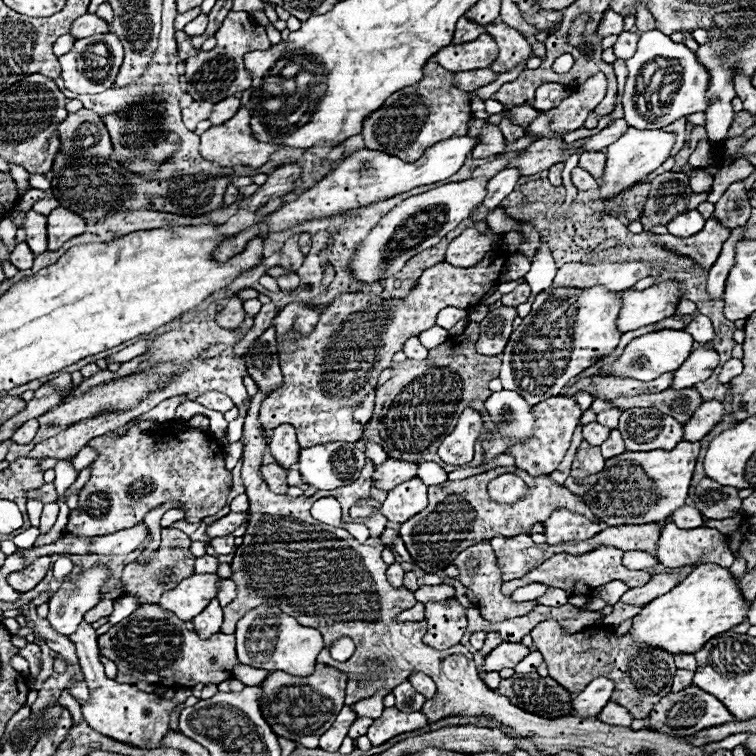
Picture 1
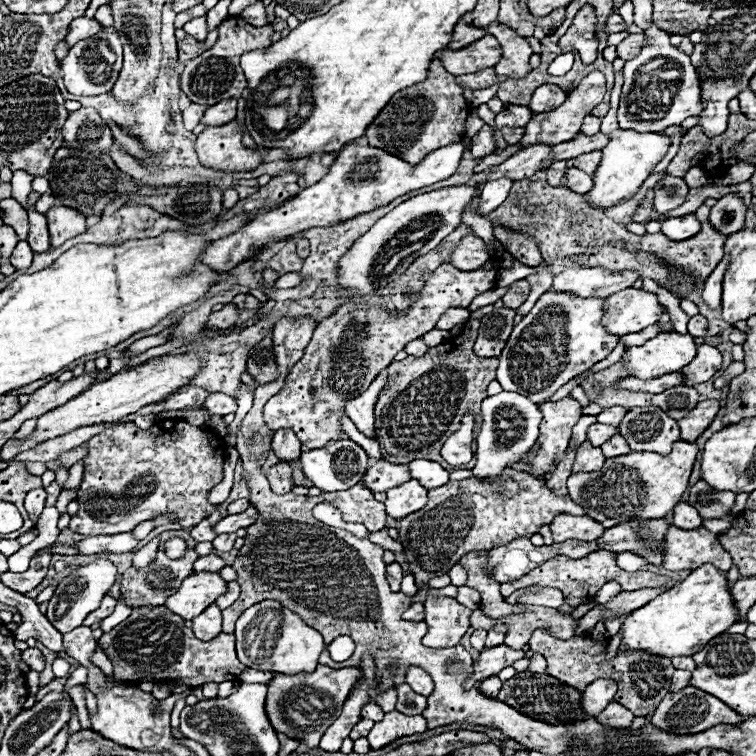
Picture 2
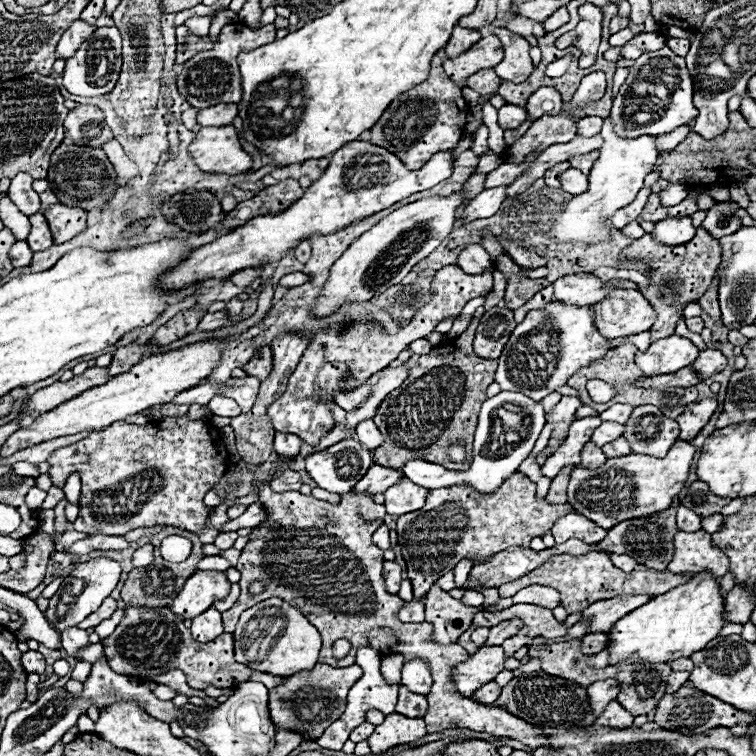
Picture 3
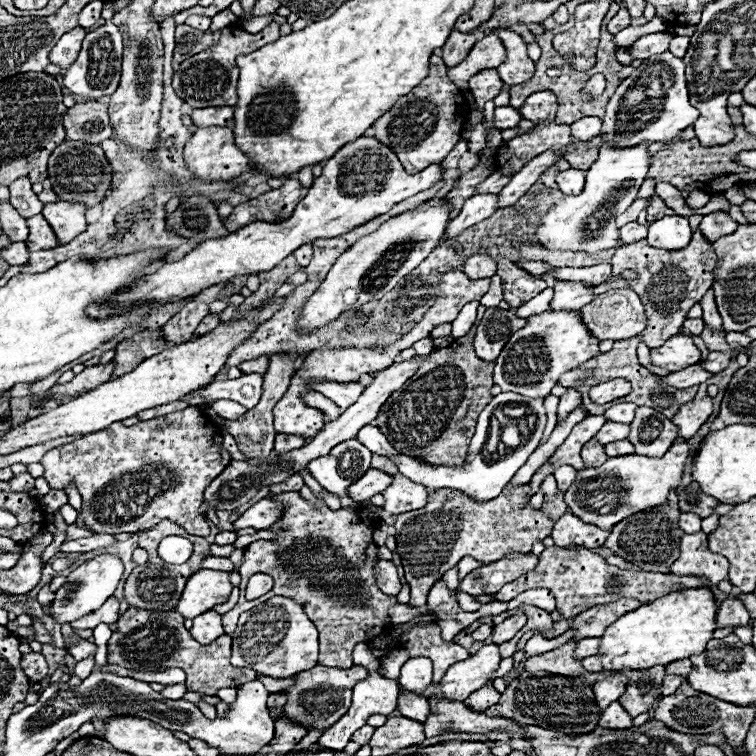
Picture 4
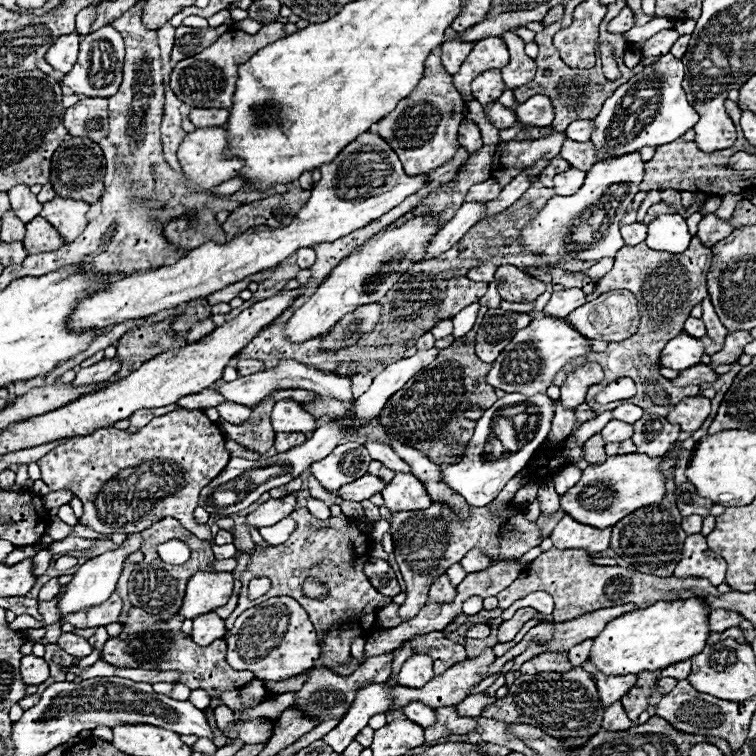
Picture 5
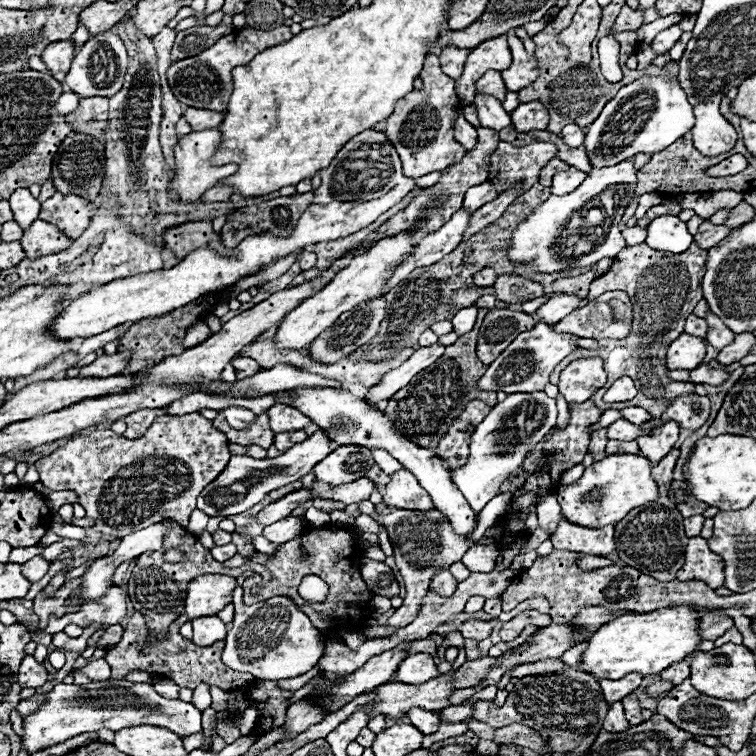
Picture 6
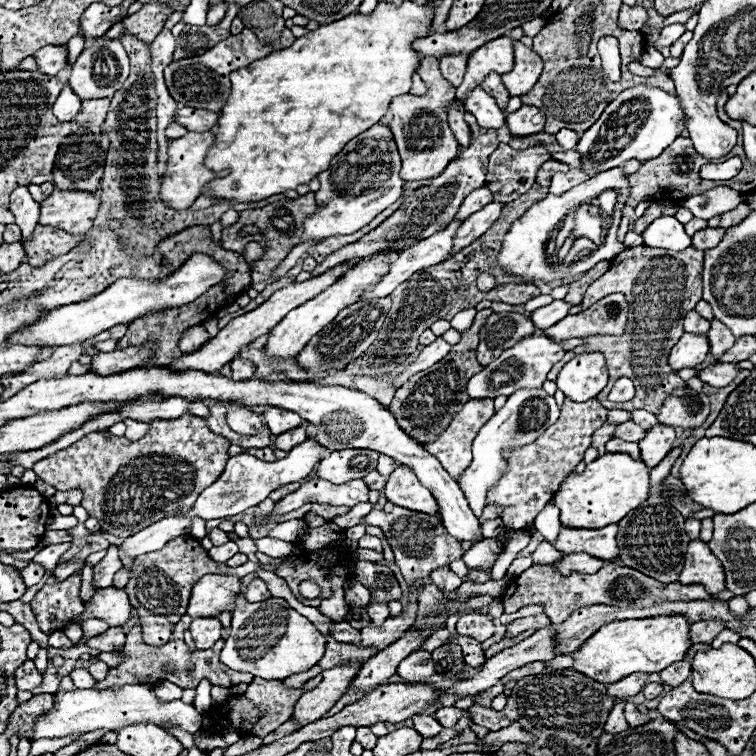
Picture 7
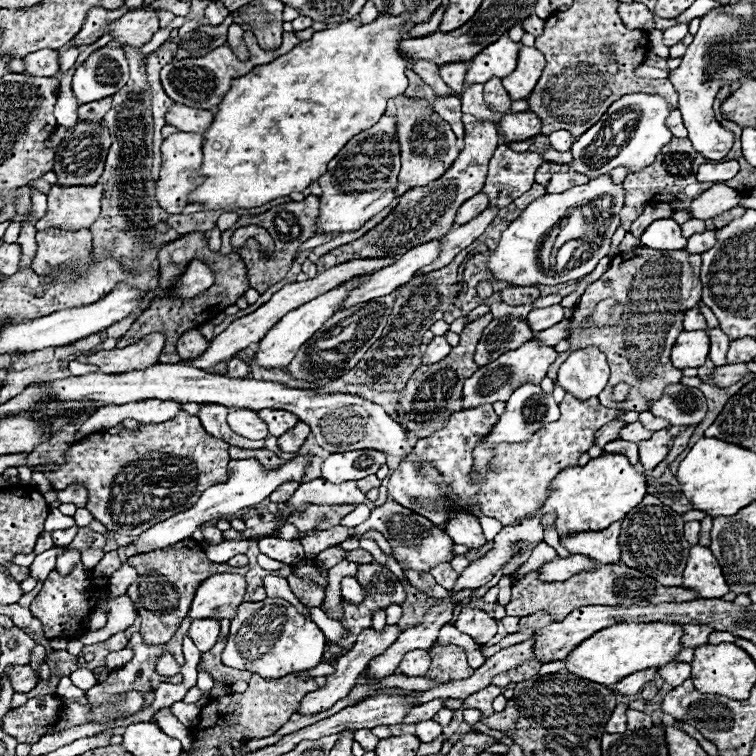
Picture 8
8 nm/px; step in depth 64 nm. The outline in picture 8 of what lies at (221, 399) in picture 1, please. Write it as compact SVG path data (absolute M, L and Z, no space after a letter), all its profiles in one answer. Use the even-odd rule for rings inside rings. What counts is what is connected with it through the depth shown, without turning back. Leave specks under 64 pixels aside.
M232 410L228 414L228 424L236 434L248 440L266 440L270 436L268 426L254 410Z

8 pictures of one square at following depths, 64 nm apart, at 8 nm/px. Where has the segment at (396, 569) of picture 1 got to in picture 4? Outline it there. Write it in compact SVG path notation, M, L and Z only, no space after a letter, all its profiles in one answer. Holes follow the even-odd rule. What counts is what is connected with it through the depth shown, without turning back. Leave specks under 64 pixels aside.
M378 560L376 566L374 566L374 574L376 574L376 584L380 586L380 590L384 594L396 596L400 592L402 584L400 584L396 566L390 560Z

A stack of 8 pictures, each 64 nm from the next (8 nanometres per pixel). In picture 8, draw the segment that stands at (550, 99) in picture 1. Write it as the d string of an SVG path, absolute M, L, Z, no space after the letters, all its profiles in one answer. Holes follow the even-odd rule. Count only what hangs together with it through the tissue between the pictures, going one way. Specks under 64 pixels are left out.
M530 110L516 112L516 114L504 114L502 120L498 122L498 128L504 132L506 144L514 140L528 140L540 134L540 118Z

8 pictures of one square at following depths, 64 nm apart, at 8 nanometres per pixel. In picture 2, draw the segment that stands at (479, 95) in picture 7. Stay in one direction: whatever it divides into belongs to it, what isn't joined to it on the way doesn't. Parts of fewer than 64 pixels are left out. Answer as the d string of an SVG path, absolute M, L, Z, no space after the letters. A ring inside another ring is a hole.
M506 104L502 108L502 112L496 114L496 126L498 128L518 128L520 124L528 124L528 120L532 118L532 112L528 110L528 106L514 106L514 104Z

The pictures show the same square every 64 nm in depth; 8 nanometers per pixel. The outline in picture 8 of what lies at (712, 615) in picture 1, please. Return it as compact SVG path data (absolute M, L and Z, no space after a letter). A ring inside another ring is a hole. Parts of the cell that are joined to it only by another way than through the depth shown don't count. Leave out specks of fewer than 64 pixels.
M666 622L614 624L586 638L582 644L578 644L566 658L566 670L580 678L586 678L610 688L632 672L640 672L644 668L662 668L664 664L672 662L672 658L682 648L680 646L682 634L684 632L680 624L666 624Z

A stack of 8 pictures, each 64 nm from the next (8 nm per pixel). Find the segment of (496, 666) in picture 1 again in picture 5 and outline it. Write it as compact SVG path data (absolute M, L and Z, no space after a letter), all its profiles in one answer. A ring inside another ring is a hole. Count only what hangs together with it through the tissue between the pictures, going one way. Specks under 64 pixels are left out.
M488 648L488 650L484 650L478 658L464 660L464 662L460 662L460 664L448 668L444 674L434 676L424 688L408 688L408 686L396 684L396 686L392 686L392 690L390 690L390 696L392 696L392 706L390 706L390 710L392 710L392 712L394 712L394 710L402 710L406 704L412 704L412 702L422 702L422 704L428 704L430 708L442 708L442 706L456 706L456 704L460 704L460 702L466 698L468 690L470 690L472 686L476 686L476 684L482 680L480 674L484 674L484 672L492 666L494 658L496 658L496 656L492 654L492 648Z

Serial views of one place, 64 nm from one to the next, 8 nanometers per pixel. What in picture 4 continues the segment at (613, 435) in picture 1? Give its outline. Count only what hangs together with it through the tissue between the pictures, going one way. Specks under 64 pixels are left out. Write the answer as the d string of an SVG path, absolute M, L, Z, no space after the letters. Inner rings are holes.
M620 440L620 442L612 442L612 444L606 444L606 454L608 456L624 456L628 452L634 452L634 446L628 442L628 440Z

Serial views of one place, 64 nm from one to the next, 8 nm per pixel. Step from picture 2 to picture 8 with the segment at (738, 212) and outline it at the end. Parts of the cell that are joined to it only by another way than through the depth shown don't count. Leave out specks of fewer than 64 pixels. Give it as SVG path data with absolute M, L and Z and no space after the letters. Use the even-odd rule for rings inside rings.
M706 230L706 232L702 232L702 234L690 236L684 250L690 252L690 254L702 254L702 252L706 252L708 248L712 248L714 242L716 242L716 232L714 232L714 230Z

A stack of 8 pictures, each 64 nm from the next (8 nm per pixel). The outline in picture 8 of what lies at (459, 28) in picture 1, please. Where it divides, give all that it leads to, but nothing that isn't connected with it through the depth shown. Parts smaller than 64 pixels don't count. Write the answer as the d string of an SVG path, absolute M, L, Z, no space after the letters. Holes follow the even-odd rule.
M464 62L446 64L446 66L440 68L440 76L442 76L442 80L446 82L446 86L448 86L456 96L462 92L466 70L468 70L468 64L464 64Z

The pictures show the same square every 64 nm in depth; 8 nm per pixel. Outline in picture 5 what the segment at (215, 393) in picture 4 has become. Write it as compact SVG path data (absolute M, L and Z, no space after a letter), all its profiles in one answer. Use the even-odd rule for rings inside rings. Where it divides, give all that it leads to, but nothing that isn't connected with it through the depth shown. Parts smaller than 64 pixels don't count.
M280 360L272 370L264 370L264 372L256 372L250 376L240 376L234 382L224 382L218 392L232 402L240 402L240 404L254 404L260 402L264 396L268 396L274 390L294 390L294 388L302 388L302 390L312 390L324 396L336 396L338 400L354 400L352 398L352 390L350 390L350 380L342 378L342 376L334 376L334 374L324 374L318 370L312 370L296 360Z

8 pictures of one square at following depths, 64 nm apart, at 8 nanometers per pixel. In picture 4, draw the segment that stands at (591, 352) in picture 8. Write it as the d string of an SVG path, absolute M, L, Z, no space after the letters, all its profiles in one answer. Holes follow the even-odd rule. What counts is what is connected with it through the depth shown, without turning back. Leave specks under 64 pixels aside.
M566 388L566 394L560 396L560 404L558 404L558 416L564 418L566 414L570 414L572 410L576 410L582 404L582 394L576 388Z

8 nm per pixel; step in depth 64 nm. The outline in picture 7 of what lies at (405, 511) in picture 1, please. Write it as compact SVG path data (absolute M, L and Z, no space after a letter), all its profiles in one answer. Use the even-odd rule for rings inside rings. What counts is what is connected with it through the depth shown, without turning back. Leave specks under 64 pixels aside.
M398 466L390 474L384 492L386 492L388 502L396 506L424 512L430 516L440 516L438 504L434 502L432 492L420 484L416 474L408 466Z

